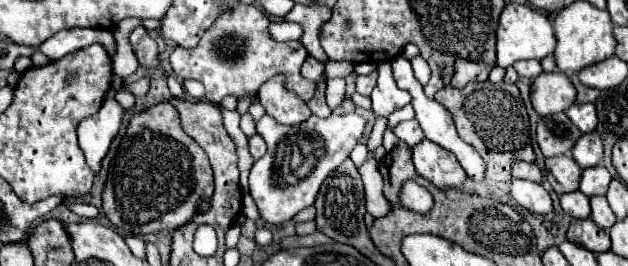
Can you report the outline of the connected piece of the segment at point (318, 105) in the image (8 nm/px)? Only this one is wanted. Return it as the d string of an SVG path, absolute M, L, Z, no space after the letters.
M324 78L324 80L318 80L318 84L316 84L316 94L314 94L314 98L308 102L312 114L316 114L318 118L328 118L328 116L332 114L330 108L328 108L328 104L326 104L324 92L326 92L326 78Z

